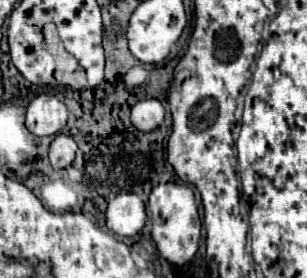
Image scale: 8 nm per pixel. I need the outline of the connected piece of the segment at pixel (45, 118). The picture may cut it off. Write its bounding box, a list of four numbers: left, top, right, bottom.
[27,94,69,135]

